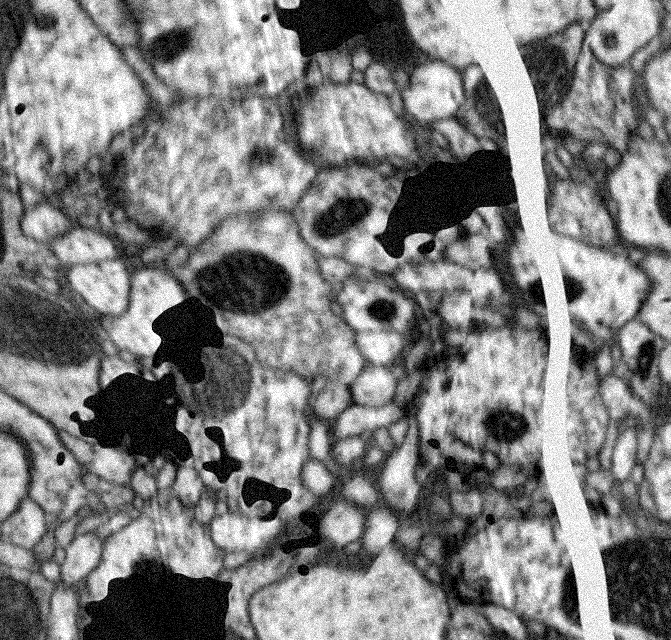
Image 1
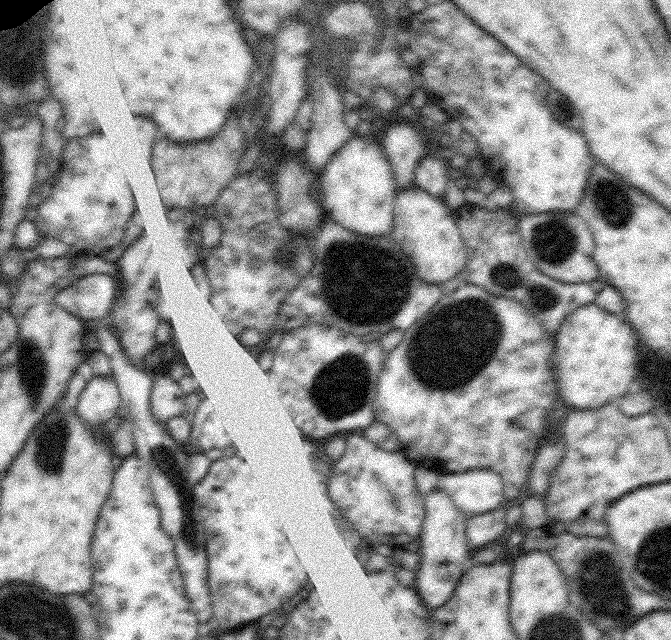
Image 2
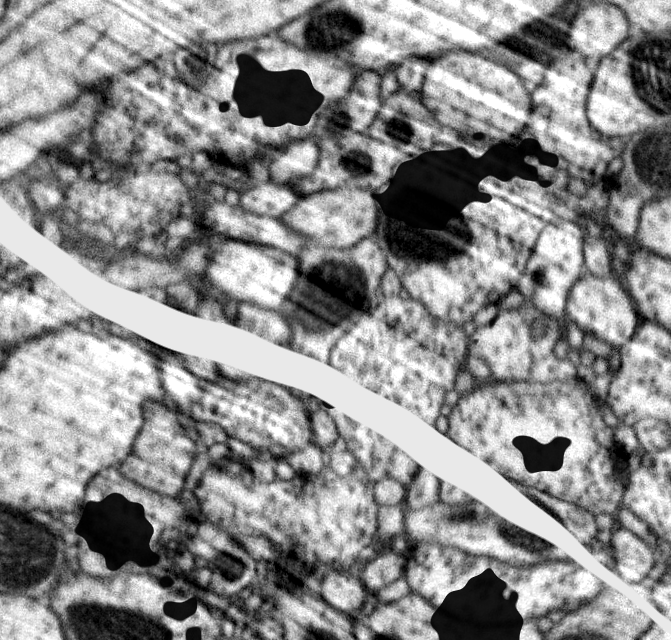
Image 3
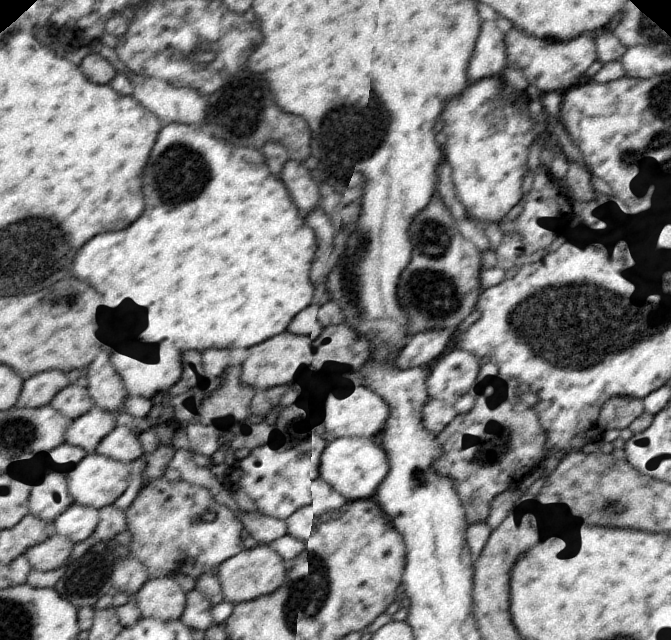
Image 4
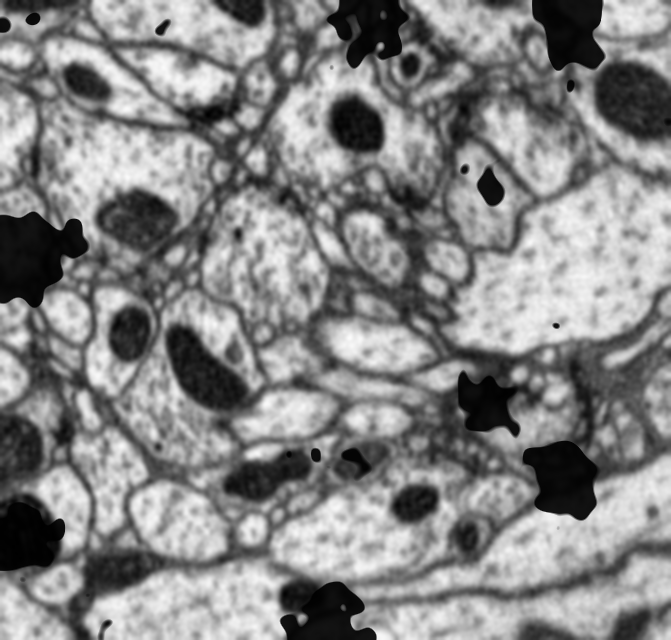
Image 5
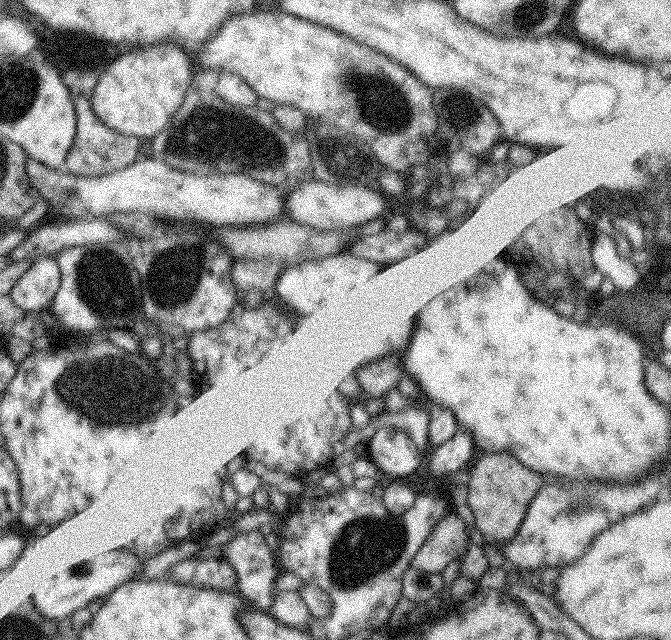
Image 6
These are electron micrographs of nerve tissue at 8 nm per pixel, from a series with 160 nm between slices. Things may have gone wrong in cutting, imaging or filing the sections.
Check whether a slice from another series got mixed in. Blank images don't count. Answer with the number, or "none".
4

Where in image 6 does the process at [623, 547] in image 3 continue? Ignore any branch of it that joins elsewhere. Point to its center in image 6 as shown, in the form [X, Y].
[2, 555]

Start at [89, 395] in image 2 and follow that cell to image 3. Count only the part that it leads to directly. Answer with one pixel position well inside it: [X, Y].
[346, 593]

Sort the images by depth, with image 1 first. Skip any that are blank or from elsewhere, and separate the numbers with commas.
1, 2, 3, 5, 6

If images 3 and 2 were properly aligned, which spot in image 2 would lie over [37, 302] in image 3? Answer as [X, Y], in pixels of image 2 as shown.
[282, 18]

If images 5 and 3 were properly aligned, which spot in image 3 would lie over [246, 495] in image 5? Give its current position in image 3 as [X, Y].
[423, 127]

